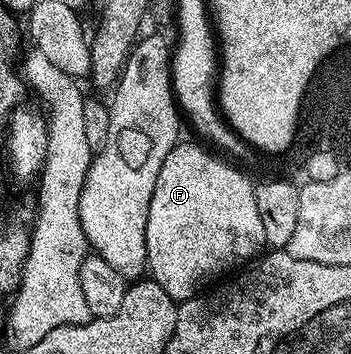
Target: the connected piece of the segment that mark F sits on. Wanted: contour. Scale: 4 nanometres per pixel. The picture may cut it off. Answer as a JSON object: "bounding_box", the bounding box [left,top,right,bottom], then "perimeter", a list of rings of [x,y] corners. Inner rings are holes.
{"bounding_box":[143,141,265,301],"perimeter":[[[186,141],[176,145],[157,173],[153,197],[147,206],[147,224],[143,234],[147,246],[146,270],[150,278],[155,279],[157,285],[161,285],[161,289],[165,289],[165,293],[176,301],[195,298],[208,285],[214,284],[218,275],[226,276],[230,267],[238,268],[254,260],[265,247],[265,228],[261,225],[261,216],[257,214],[255,183],[247,180],[238,166],[230,167],[214,159],[210,155],[212,152],[207,151]]]}

